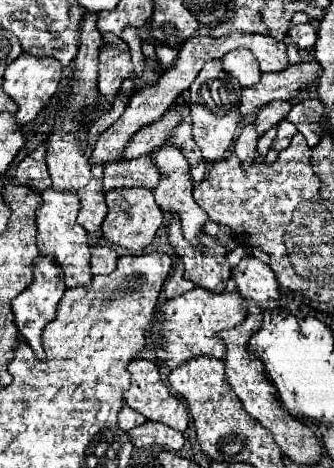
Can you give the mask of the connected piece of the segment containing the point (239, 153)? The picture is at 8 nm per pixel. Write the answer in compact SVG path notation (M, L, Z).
M247 122L247 124L241 128L241 132L239 132L237 140L235 140L233 152L235 152L235 156L239 158L239 162L243 164L243 168L247 168L247 166L255 160L255 156L257 156L257 152L255 152L257 138L259 138L259 136L257 136L253 124Z

